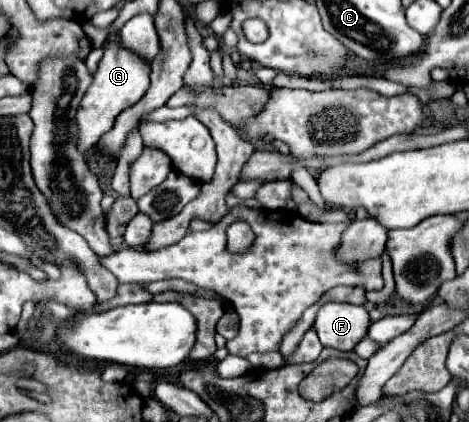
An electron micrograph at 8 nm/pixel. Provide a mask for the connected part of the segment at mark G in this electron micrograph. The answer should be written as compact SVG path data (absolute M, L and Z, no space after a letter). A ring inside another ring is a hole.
M108 41L104 55L100 59L98 71L94 73L94 83L90 85L88 93L85 93L76 115L78 123L78 149L86 153L92 145L100 141L100 137L112 129L114 119L118 113L122 113L126 107L132 107L138 103L150 85L150 63L138 53L122 47L118 41Z

